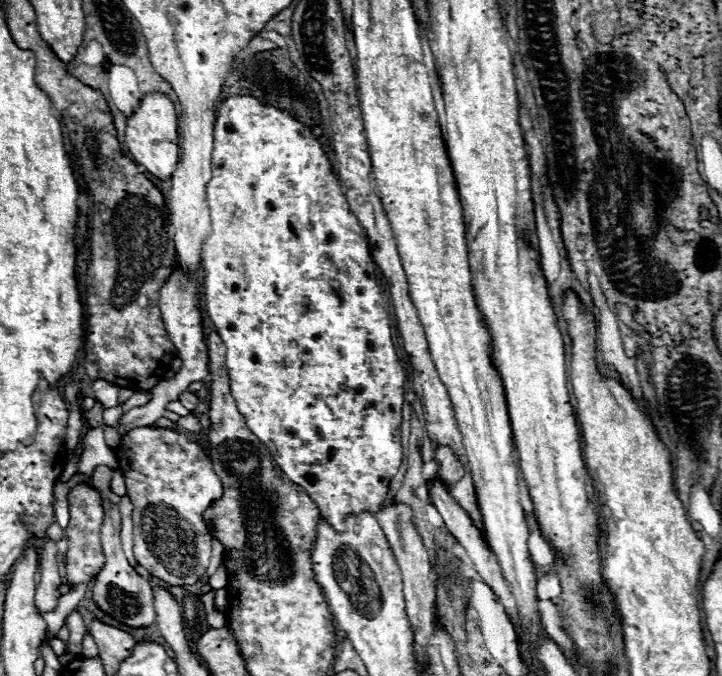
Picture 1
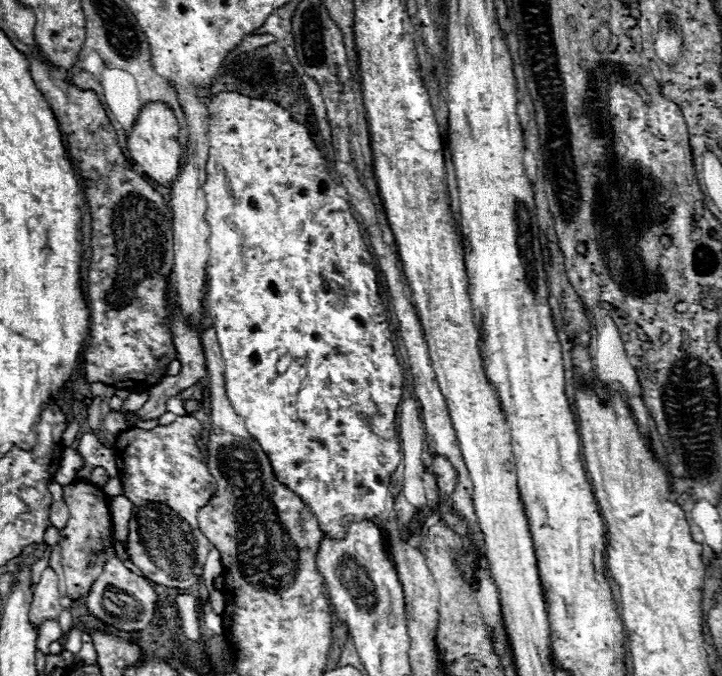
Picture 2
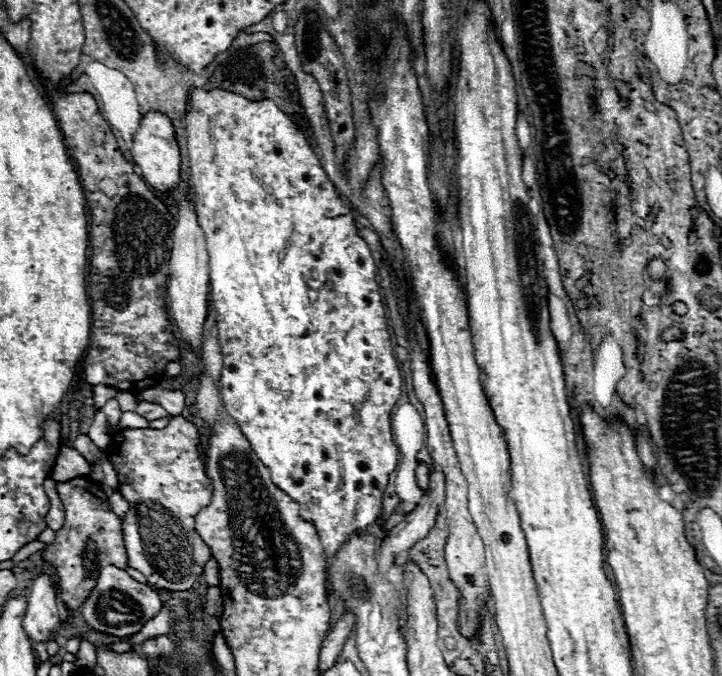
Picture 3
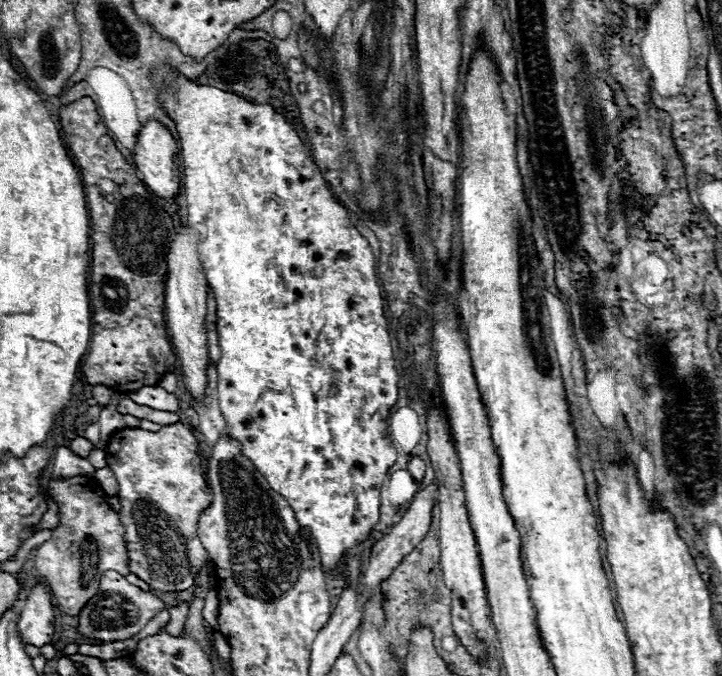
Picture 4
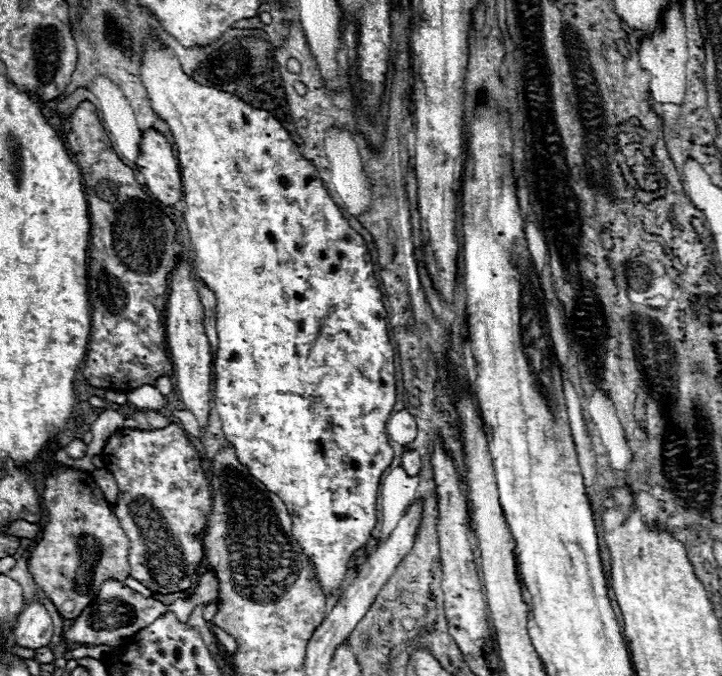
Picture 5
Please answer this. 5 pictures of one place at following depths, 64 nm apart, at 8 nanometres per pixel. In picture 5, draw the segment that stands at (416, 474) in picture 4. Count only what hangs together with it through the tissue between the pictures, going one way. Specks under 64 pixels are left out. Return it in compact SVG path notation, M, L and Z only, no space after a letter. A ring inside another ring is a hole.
M406 448L406 450L402 452L402 468L404 468L410 476L416 476L418 470L420 470L420 456L418 456L414 450Z

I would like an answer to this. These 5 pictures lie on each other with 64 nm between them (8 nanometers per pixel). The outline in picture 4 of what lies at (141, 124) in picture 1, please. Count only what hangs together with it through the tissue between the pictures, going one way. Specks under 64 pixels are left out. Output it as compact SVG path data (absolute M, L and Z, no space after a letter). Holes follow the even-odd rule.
M150 120L148 124L142 126L138 142L136 142L136 152L134 152L134 164L136 168L142 172L142 180L144 184L160 198L176 198L180 194L180 162L176 162L178 158L178 144L172 138L172 134L162 126L156 124L154 120Z

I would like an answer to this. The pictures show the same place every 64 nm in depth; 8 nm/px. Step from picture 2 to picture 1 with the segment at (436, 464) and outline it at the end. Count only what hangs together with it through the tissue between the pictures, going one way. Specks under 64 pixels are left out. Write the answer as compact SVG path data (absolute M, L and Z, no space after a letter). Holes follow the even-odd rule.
M440 446L440 448L434 452L434 460L436 460L436 464L438 464L438 476L440 476L442 482L454 486L454 484L464 476L464 470L462 470L462 466L458 464L458 460L456 460L456 456L452 454L450 448Z

